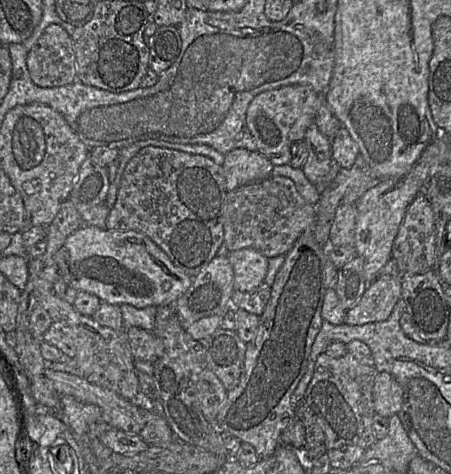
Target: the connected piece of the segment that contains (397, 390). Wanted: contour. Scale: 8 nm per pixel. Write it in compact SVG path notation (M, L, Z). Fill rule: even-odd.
M378 372L373 386L373 405L376 414L390 418L403 406L403 389L393 375Z

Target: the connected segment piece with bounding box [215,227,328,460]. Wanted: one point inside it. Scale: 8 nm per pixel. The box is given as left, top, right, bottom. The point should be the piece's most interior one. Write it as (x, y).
(258, 408)

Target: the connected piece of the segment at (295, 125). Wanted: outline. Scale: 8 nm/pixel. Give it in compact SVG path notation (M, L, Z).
M287 85L258 94L249 104L246 125L256 144L256 152L268 158L274 166L289 164L291 146L302 141L306 130L314 123L324 94L299 85Z

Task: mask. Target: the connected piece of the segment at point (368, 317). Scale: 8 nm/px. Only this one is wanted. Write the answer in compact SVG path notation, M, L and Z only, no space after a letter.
M379 276L368 285L360 301L346 311L345 324L386 321L402 298L402 276Z

